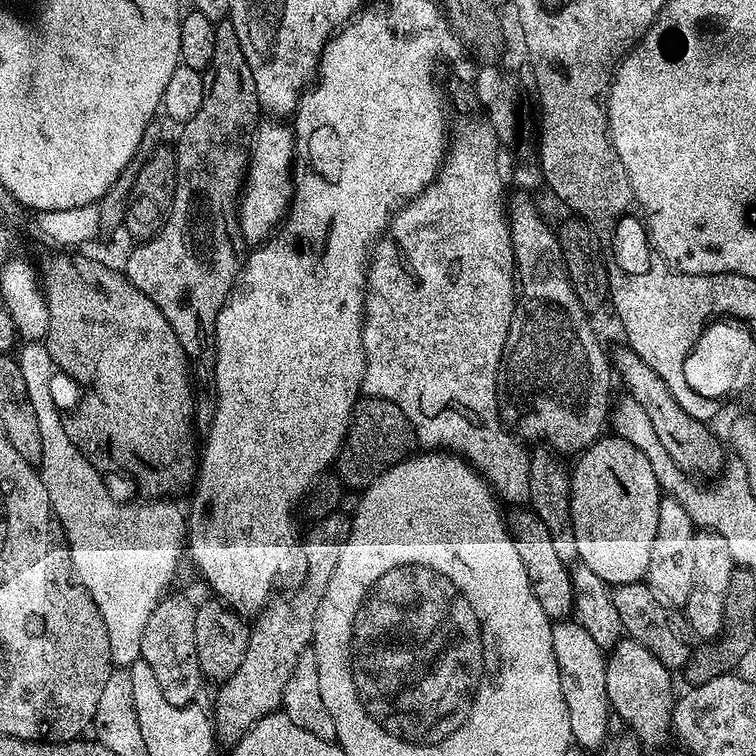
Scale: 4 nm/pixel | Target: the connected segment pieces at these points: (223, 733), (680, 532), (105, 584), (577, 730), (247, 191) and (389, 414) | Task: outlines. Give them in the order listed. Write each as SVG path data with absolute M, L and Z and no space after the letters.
M331 512L324 520L315 521L311 525L312 533L309 536L307 533L307 543L304 544L306 571L300 589L289 600L273 599L255 619L256 628L254 624L249 631L246 658L242 658L242 666L238 666L231 678L219 685L214 729L215 735L221 741L224 739L228 746L237 744L256 721L269 716L283 705L290 673L294 671L298 658L309 651L318 606L326 594L326 586L330 586L330 574L334 574L334 566L338 566L340 545L352 532L352 516L346 512Z
M665 495L658 506L658 530L654 534L654 546L650 546L650 566L647 586L658 602L669 609L683 609L690 598L690 586L694 586L694 538L698 529L690 514L675 497Z
M28 342L23 345L25 348L22 349L21 347L18 352L18 359L20 362L20 365L22 366L22 379L26 381L26 394L30 394L30 403L34 405L34 415L38 418L38 434L40 437L42 437L42 454L40 455L39 461L38 461L38 471L40 473L40 481L44 483L46 486L46 494L50 494L50 502L52 503L52 509L54 510L54 514L58 518L58 522L62 526L62 530L64 531L64 537L68 539L68 549L70 550L70 554L72 555L72 562L73 565L77 571L77 573L83 574L82 579L85 584L88 586L88 593L90 594L90 598L94 598L94 602L98 606L98 610L102 614L102 622L106 622L106 635L110 638L110 658L112 659L113 665L117 669L127 669L129 666L131 666L133 663L135 663L136 660L140 659L140 651L142 650L142 630L146 630L146 622L150 622L150 614L154 614L154 606L158 606L158 602L160 599L163 598L164 595L169 591L168 588L172 584L172 579L176 576L176 571L180 568L180 559L185 559L186 556L186 512L183 507L179 508L176 504L171 504L173 501L168 498L156 498L153 499L151 502L144 502L148 504L119 504L118 501L115 500L114 497L111 496L110 493L108 493L108 488L106 485L104 485L105 477L101 475L101 473L96 471L95 466L92 465L81 453L78 451L78 449L74 446L74 442L70 438L70 434L66 434L66 420L65 417L62 415L60 417L60 412L58 409L56 409L56 396L54 393L52 393L52 372L54 373L54 365L52 363L52 355L48 352L48 346L47 343L44 342Z
M557 621L552 628L555 660L558 662L562 696L566 701L567 713L570 714L570 730L575 745L582 749L596 750L608 734L608 716L611 705L606 694L607 659L604 650L594 642L594 638L583 630L575 621Z
M261 119L257 123L256 134L252 138L246 175L242 180L242 195L238 200L238 223L241 237L271 237L274 229L283 221L292 198L293 163L293 129L289 125L287 128L286 125L279 124L276 120Z
M364 396L352 408L352 421L344 444L340 447L340 455L334 461L334 468L349 489L363 490L373 484L383 472L413 455L412 444L414 445L414 429L406 414L402 414L402 410L394 406L394 402Z

